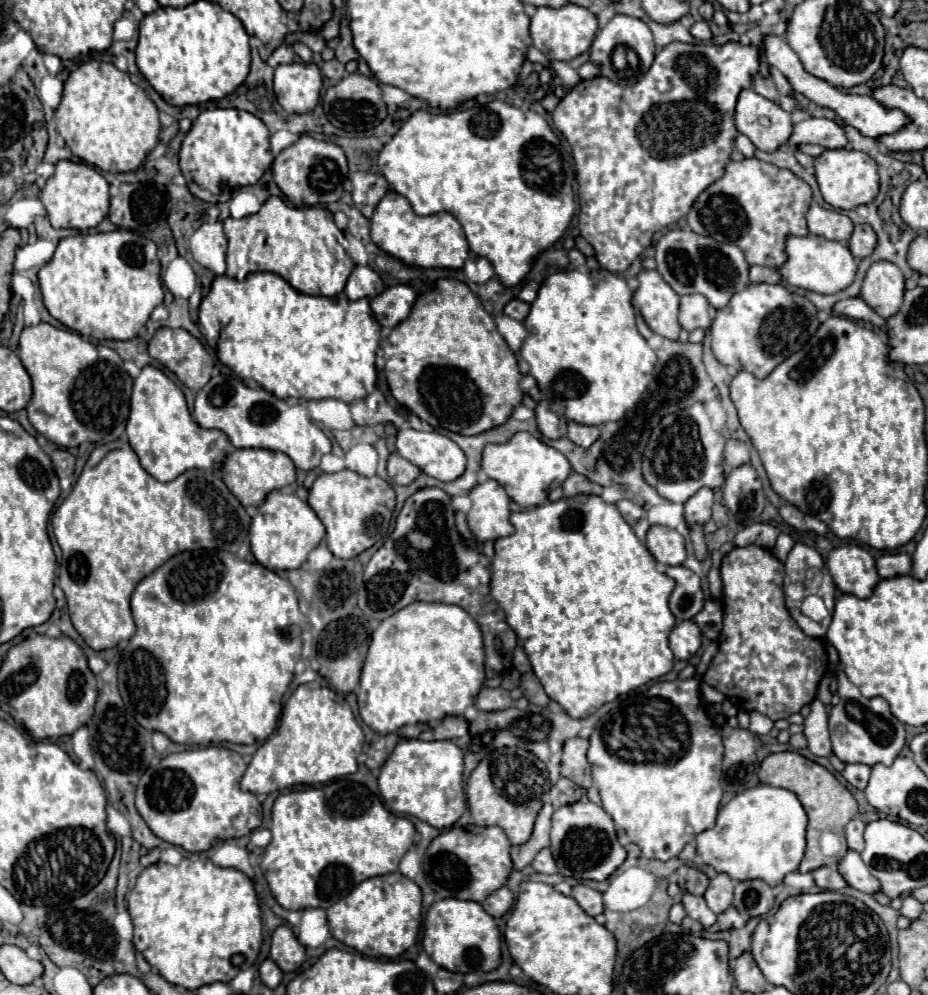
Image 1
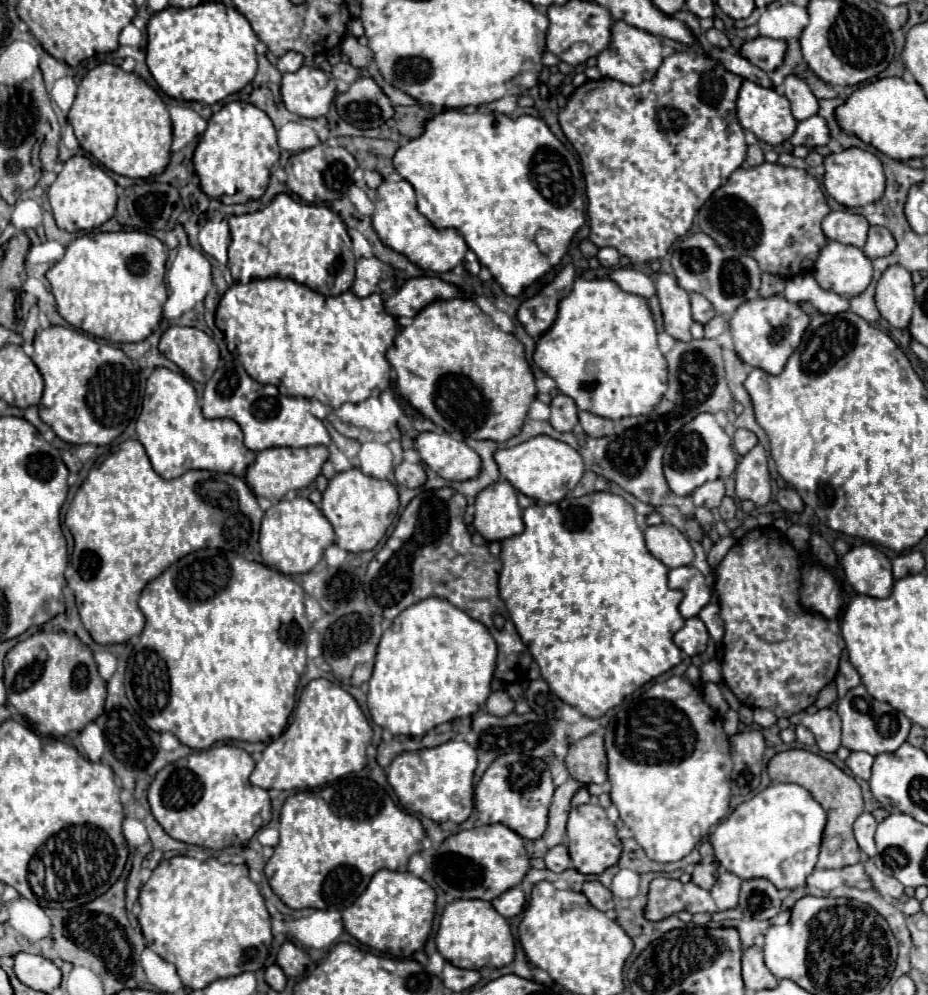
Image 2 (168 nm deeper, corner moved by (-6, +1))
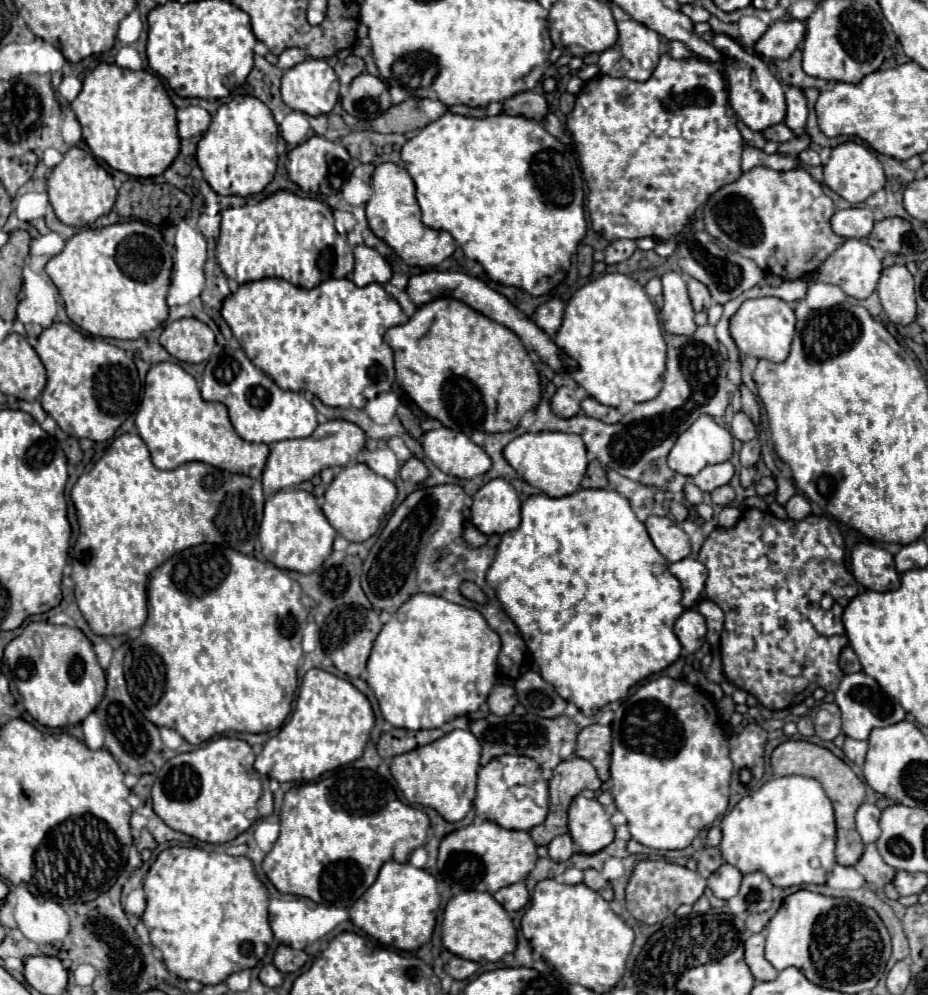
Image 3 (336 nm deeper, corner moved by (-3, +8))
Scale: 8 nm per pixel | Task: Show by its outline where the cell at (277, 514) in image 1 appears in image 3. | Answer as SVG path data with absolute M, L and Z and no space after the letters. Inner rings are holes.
M285 489L277 491L265 501L263 521L259 527L261 551L267 561L277 565L279 569L291 569L299 573L315 571L329 555L333 547L337 531L327 523L317 499L301 489Z

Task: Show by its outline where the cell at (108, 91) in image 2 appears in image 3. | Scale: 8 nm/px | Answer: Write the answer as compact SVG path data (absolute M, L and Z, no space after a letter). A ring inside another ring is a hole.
M101 63L83 79L83 89L71 103L71 109L83 127L83 139L89 145L91 153L103 159L111 169L123 171L133 177L155 177L161 175L179 153L175 107L161 79L147 71L131 71L117 65Z

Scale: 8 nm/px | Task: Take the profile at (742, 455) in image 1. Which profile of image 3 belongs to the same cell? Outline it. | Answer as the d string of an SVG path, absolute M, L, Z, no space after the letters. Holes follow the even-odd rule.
M735 413L733 423L731 423L731 433L739 441L751 441L755 437L755 425L745 413Z

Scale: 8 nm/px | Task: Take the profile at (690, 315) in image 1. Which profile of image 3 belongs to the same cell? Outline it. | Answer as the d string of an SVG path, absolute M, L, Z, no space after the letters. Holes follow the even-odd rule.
M687 277L687 289L689 289L689 299L695 311L707 311L713 305L713 299L707 291L707 287L703 283L699 283L697 279Z

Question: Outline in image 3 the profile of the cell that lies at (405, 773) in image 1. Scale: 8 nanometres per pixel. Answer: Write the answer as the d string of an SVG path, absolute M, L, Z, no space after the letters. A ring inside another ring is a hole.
M455 729L429 745L393 757L391 775L395 777L397 787L401 789L407 803L433 807L443 819L461 821L471 809L475 797L479 755L481 747L475 735L471 735L471 731Z

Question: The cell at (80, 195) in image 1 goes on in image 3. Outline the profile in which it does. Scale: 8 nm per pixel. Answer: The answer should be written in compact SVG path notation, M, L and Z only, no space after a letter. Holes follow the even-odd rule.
M71 147L65 153L63 161L51 171L47 179L47 193L57 219L71 227L87 227L101 215L107 215L117 199L117 189L109 171L103 169L89 151L83 151L79 147Z

